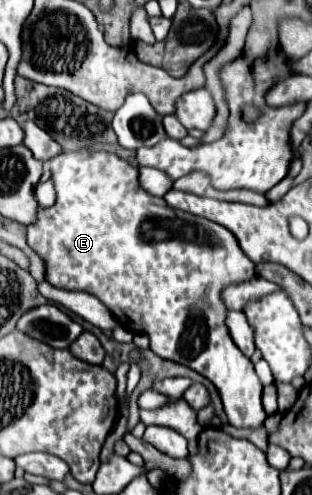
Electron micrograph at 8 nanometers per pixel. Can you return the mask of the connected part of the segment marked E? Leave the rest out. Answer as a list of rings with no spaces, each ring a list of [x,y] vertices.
[[[65,150],[65,152],[61,152],[55,158],[49,160],[49,168],[51,168],[51,180],[53,180],[55,190],[57,190],[57,202],[51,208],[39,209],[37,220],[31,226],[27,226],[27,244],[45,260],[47,282],[53,284],[55,288],[83,290],[83,292],[89,292],[89,294],[97,296],[113,312],[115,320],[125,330],[147,334],[149,336],[149,348],[157,356],[161,356],[165,360],[173,360],[173,362],[185,364],[191,370],[195,370],[201,376],[205,376],[207,380],[211,380],[215,384],[215,388],[219,390],[219,396],[223,400],[223,408],[225,408],[225,414],[227,414],[227,420],[229,420],[231,426],[235,426],[235,428],[261,428],[265,418],[267,418],[267,414],[263,410],[263,404],[261,404],[261,390],[263,390],[263,386],[261,386],[261,382],[259,382],[259,378],[257,378],[257,374],[253,370],[251,360],[247,356],[243,356],[243,352],[231,342],[229,330],[225,326],[225,312],[227,312],[227,308],[225,308],[225,304],[221,300],[221,290],[227,284],[231,284],[231,282],[245,282],[245,280],[255,276],[255,270],[253,270],[255,264],[243,254],[237,238],[227,228],[223,228],[217,222],[211,222],[207,218],[199,218],[195,214],[173,210],[171,206],[167,206],[167,202],[163,198],[155,198],[155,196],[147,194],[139,186],[139,170],[129,166],[117,154],[95,152],[95,150]]]

